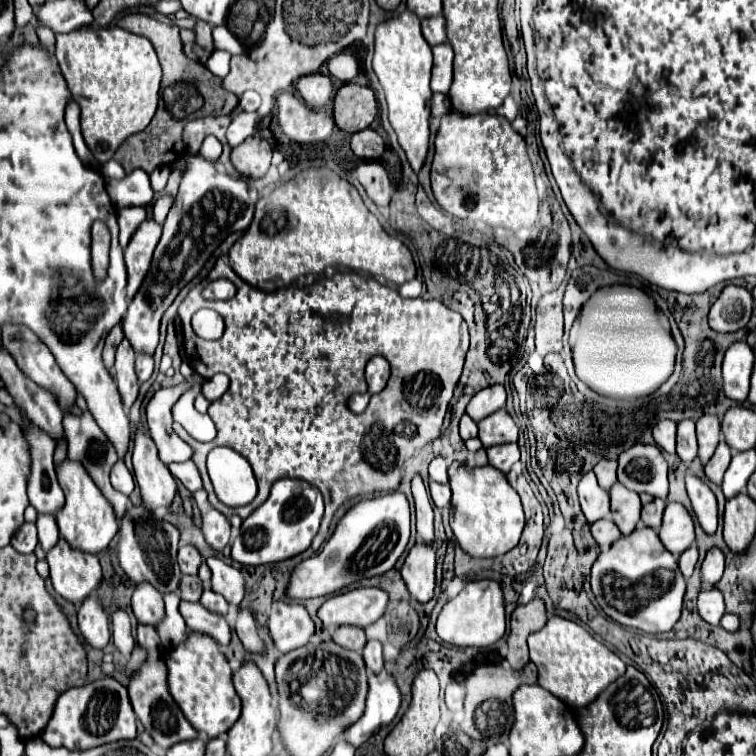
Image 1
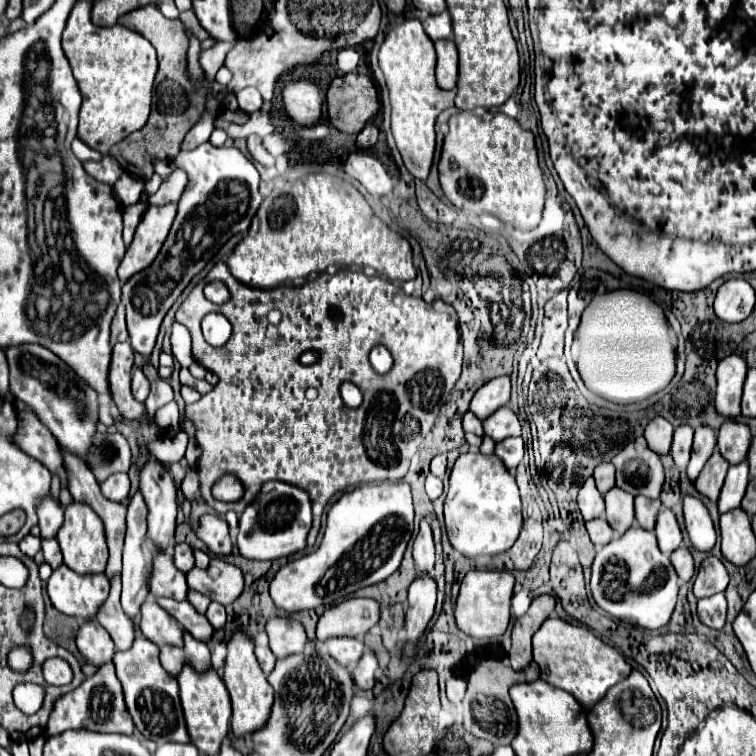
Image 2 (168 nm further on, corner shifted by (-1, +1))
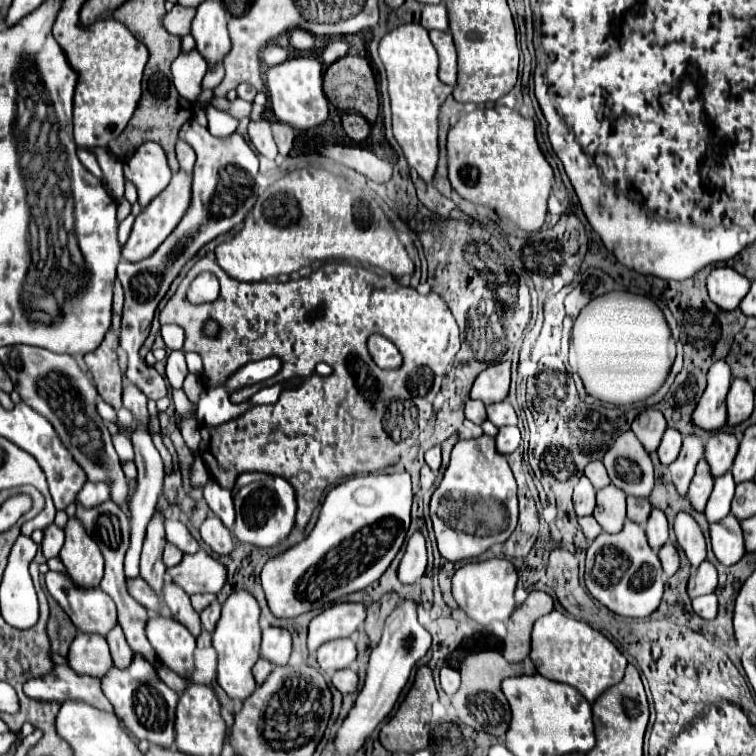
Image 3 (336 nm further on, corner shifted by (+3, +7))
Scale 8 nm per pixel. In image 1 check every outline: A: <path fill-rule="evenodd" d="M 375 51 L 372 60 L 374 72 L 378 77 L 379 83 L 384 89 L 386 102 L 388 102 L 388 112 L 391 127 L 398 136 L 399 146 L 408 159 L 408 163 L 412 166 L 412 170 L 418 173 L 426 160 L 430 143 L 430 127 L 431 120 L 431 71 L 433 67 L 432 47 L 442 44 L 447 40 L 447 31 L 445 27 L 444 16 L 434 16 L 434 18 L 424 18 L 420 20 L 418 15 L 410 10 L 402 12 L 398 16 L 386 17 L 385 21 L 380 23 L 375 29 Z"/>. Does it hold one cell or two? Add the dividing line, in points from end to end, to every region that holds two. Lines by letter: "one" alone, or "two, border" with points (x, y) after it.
A: two, border (421, 21), (420, 31), (425, 41), (431, 47)

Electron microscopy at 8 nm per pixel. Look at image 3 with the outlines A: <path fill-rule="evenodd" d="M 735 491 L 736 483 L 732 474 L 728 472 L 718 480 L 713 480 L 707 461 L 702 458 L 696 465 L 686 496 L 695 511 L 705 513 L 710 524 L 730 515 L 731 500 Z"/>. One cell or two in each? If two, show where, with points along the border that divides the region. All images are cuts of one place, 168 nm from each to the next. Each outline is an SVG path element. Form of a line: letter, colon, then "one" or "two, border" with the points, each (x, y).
A: two, border (714, 480), (703, 509), (704, 511)

